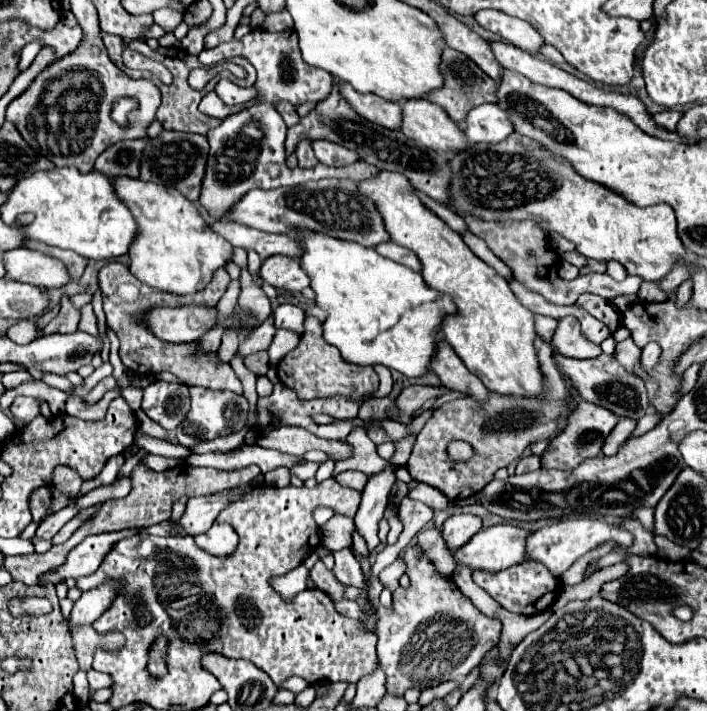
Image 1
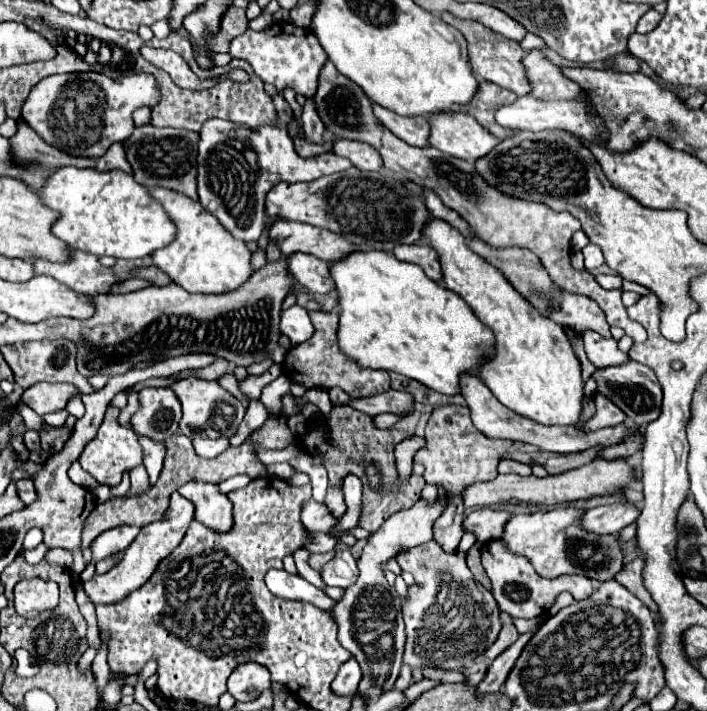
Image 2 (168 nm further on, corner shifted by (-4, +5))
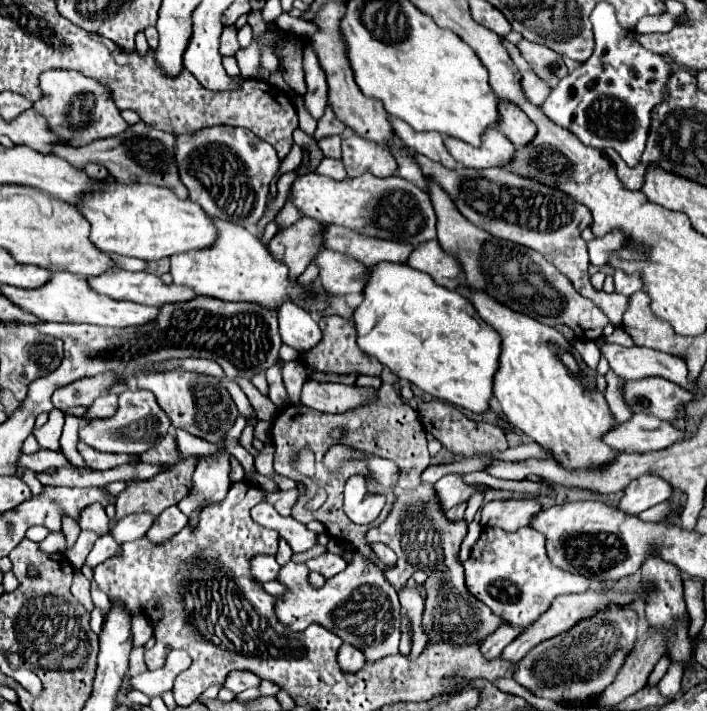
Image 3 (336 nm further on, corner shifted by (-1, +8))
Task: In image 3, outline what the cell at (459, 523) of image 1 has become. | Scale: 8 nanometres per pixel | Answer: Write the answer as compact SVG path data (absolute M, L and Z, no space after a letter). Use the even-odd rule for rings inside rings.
M494 500L482 506L480 524L516 532L518 528L530 524L532 516L540 510L542 506L536 500Z

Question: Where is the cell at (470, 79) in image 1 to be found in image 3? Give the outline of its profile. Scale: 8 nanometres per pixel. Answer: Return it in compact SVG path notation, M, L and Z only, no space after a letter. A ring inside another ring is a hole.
M498 98L498 108L500 108L500 124L496 124L496 128L508 140L512 140L514 146L528 144L536 134L536 126L532 124L532 120L520 110L518 104L512 104L510 100Z

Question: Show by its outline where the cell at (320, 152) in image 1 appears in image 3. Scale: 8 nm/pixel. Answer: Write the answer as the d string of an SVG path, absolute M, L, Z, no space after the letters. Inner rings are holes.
M356 134L342 140L342 162L348 176L360 176L364 172L374 176L390 176L396 172L396 160L386 148Z

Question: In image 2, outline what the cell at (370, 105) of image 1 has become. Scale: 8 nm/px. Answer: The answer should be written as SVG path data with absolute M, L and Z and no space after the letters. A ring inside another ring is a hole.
M373 105L373 113L393 135L403 139L405 143L409 143L413 147L429 147L431 129L429 129L427 117L407 119L407 117L395 115L391 111L383 111L383 107L375 107L375 105Z

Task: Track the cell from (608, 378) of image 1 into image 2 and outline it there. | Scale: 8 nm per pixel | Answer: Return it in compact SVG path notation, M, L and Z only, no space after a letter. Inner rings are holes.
M623 363L623 367L607 367L603 371L595 371L593 379L597 381L597 391L607 395L617 407L621 407L621 411L639 427L655 421L661 413L661 401L663 401L663 391L659 387L659 381L655 377L655 373L637 363Z

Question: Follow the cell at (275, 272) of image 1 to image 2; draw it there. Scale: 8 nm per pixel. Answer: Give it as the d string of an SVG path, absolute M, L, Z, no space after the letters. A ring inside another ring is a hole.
M295 253L289 257L289 271L295 281L313 293L331 293L335 289L329 267L331 265L327 261L317 259L315 255Z

